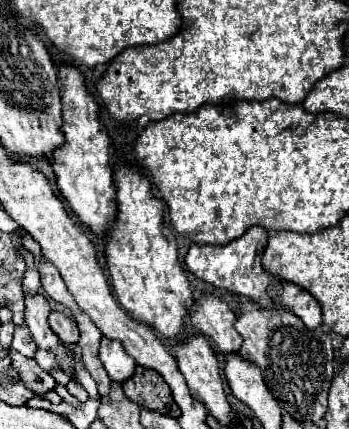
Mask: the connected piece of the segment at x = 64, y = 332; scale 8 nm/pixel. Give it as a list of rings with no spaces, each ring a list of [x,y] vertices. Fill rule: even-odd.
[[[50,311],[48,315],[48,325],[52,327],[52,331],[60,337],[60,341],[64,345],[74,345],[78,343],[78,329],[76,329],[76,323],[64,315],[64,313],[58,313],[58,311]]]

